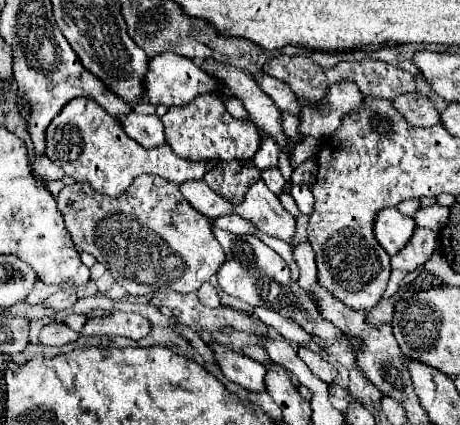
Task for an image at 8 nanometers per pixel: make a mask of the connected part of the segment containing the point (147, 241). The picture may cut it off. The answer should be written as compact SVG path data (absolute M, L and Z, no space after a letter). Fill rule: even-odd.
M137 176L133 184L117 198L93 192L93 188L87 182L73 182L63 186L63 190L57 196L57 206L65 218L65 226L77 250L93 254L97 262L101 262L111 272L115 282L137 298L153 296L155 292L163 290L179 294L195 292L217 272L217 268L225 260L223 248L211 232L209 220L201 216L185 200L185 196L181 196L179 184L163 180L159 176Z

